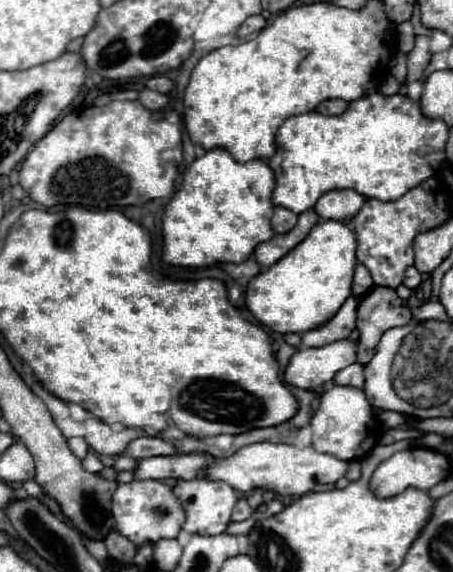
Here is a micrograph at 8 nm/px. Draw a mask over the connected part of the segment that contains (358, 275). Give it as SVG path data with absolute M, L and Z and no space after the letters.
M362 265L356 267L356 273L354 273L354 283L352 283L352 293L354 295L366 295L370 289L374 287L374 281L370 279L370 271Z

